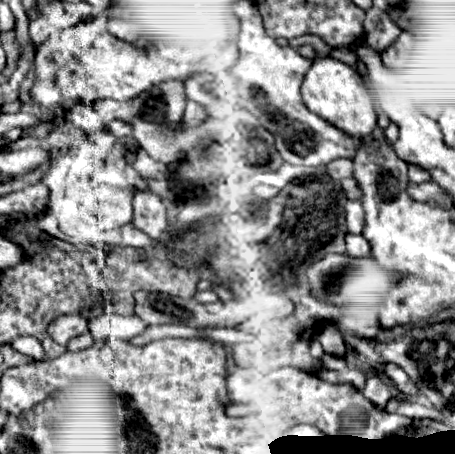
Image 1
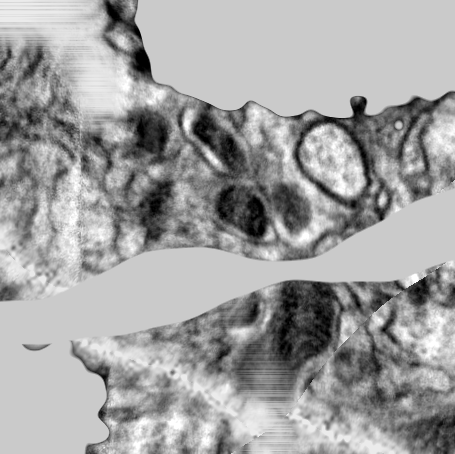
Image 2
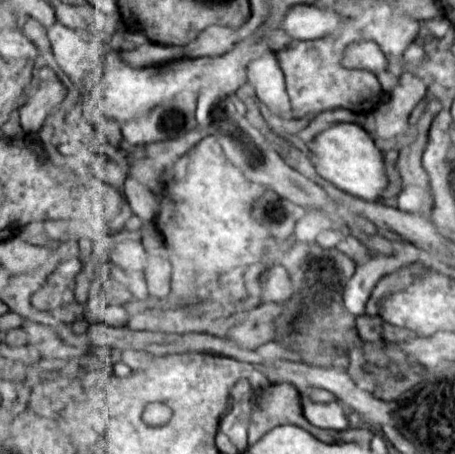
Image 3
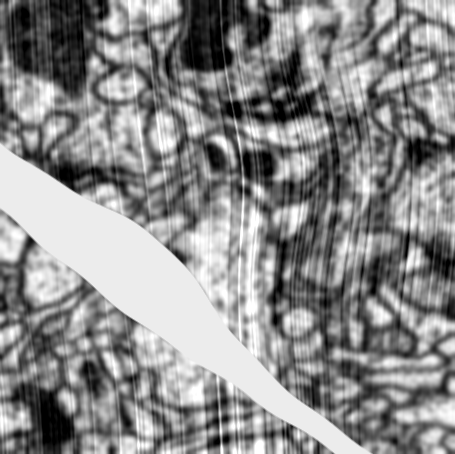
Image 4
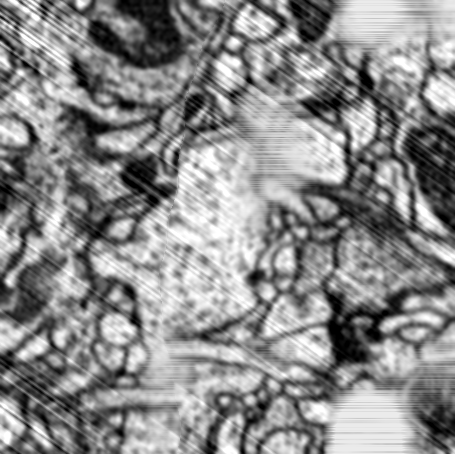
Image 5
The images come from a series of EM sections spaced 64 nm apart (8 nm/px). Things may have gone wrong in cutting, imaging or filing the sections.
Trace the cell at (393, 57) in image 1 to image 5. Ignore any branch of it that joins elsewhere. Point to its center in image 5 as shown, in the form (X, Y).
(389, 173)

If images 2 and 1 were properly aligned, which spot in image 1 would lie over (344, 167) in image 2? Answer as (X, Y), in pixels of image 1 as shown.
(350, 102)

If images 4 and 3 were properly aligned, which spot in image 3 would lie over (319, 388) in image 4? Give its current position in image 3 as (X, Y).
(123, 332)

